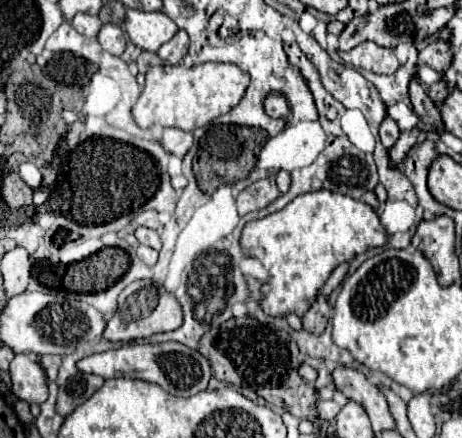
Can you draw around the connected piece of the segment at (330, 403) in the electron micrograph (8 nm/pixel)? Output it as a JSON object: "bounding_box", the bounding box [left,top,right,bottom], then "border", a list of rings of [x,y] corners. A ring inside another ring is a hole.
{"bounding_box":[317,400,339,420],"border":[[[319,400],[317,402],[317,418],[319,420],[333,420],[339,412],[339,404],[335,400]]]}

